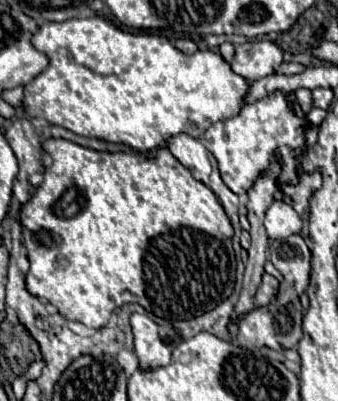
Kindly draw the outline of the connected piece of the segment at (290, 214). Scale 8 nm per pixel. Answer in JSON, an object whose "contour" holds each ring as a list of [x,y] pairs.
{"contour":[[[275,199],[271,203],[271,207],[265,213],[265,229],[269,239],[279,239],[279,237],[291,237],[295,233],[299,233],[303,227],[301,217],[297,215],[297,211],[285,203]]]}

